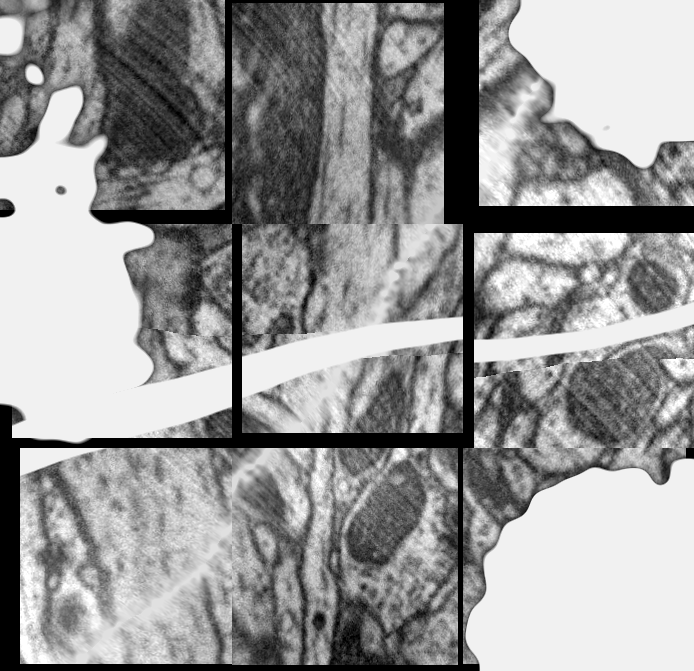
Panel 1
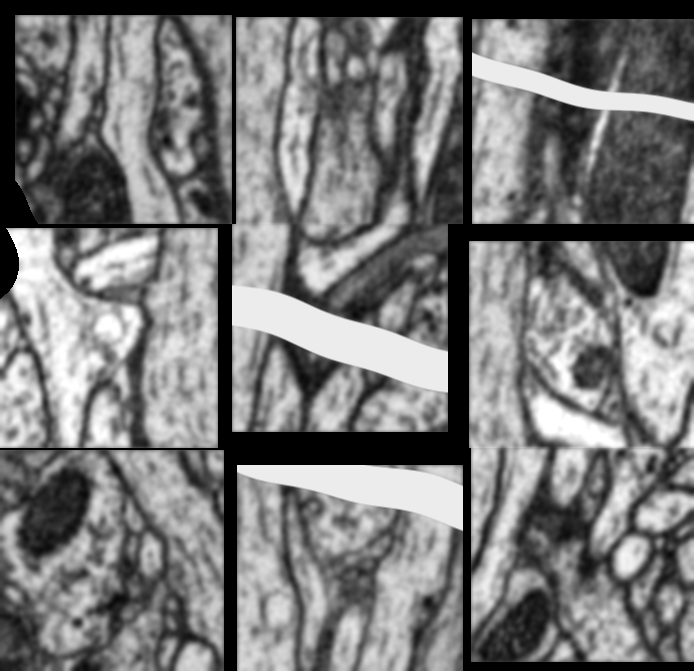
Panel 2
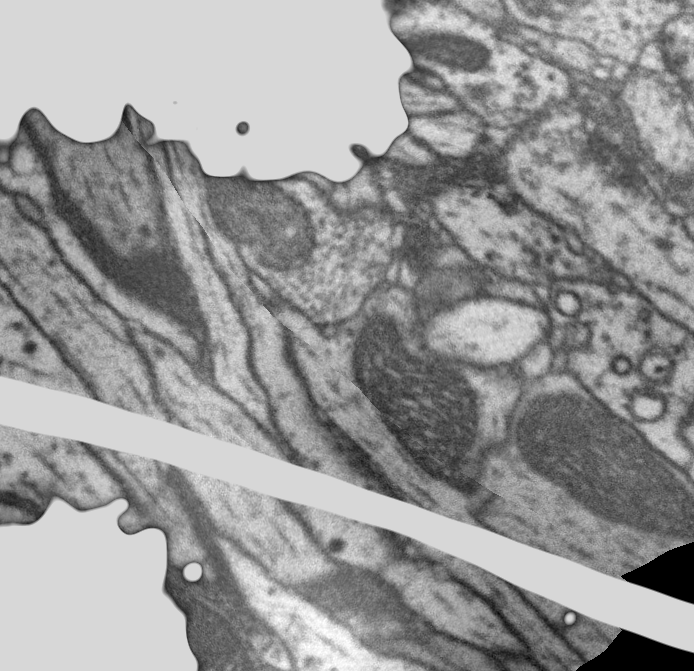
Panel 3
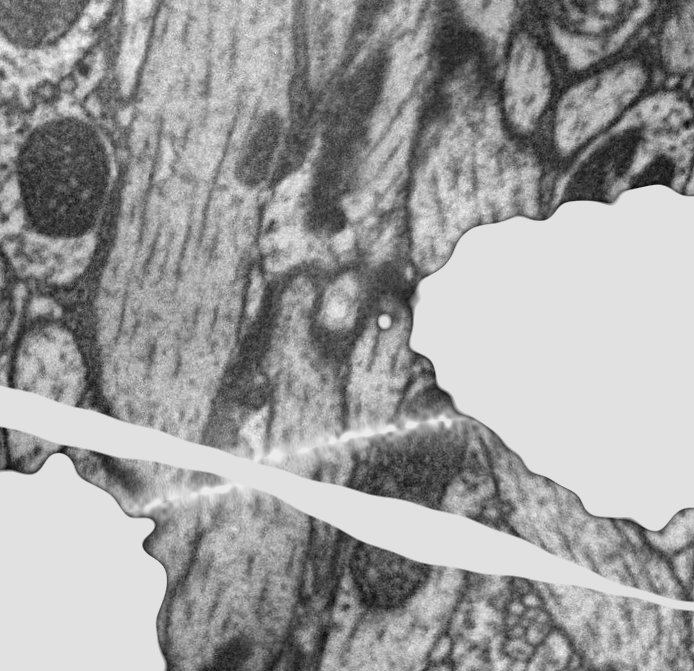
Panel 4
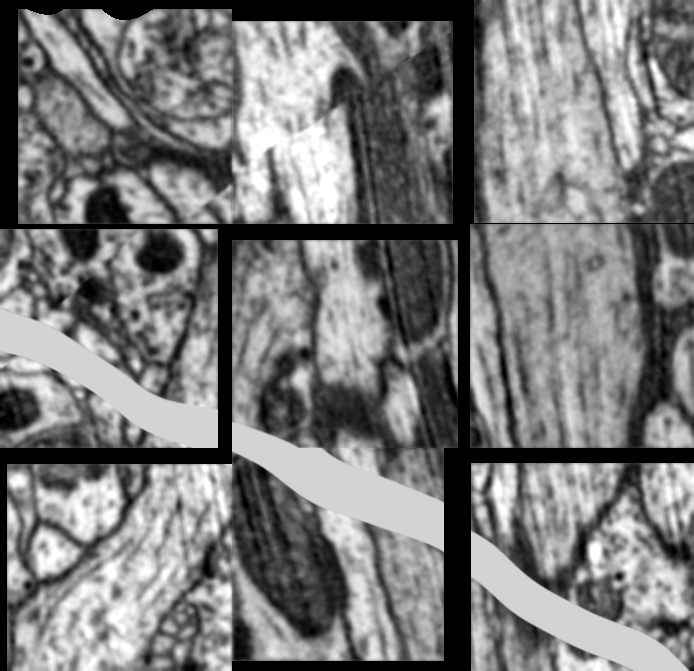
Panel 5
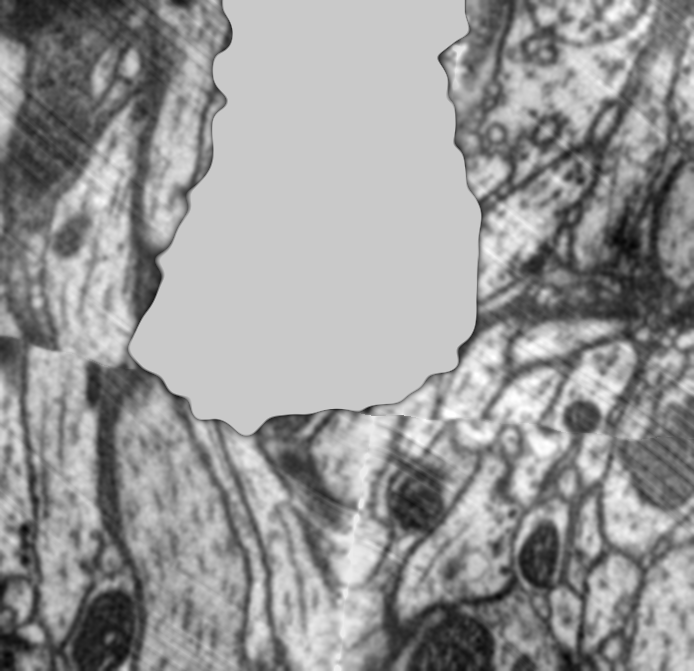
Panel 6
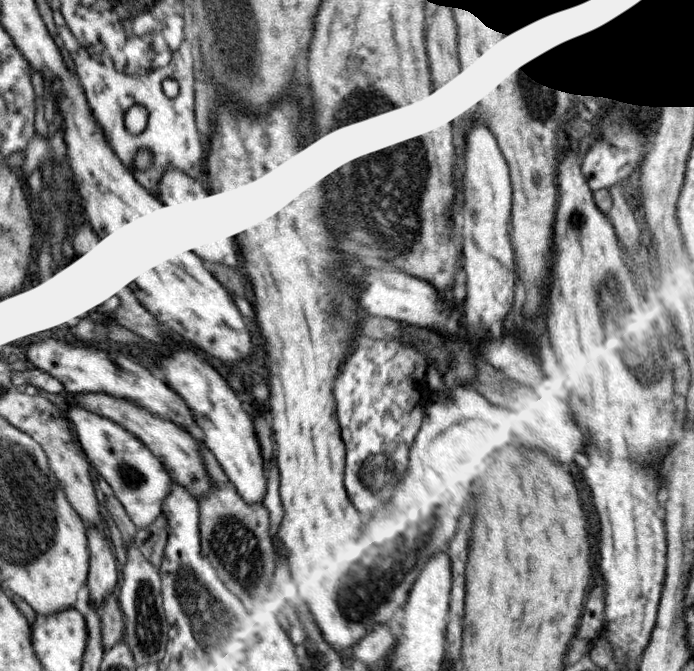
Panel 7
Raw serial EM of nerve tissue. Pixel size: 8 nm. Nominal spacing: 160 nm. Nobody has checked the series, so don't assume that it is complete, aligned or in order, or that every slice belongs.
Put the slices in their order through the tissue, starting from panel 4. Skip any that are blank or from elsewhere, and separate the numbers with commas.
4, 5, 2, 1, 7, 6, 3

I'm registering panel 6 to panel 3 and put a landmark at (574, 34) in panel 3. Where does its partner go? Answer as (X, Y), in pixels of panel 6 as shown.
(679, 381)

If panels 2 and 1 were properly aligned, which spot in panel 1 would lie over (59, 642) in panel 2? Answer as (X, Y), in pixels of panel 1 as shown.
(410, 613)

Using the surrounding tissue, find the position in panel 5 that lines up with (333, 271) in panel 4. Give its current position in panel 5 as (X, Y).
(400, 330)

